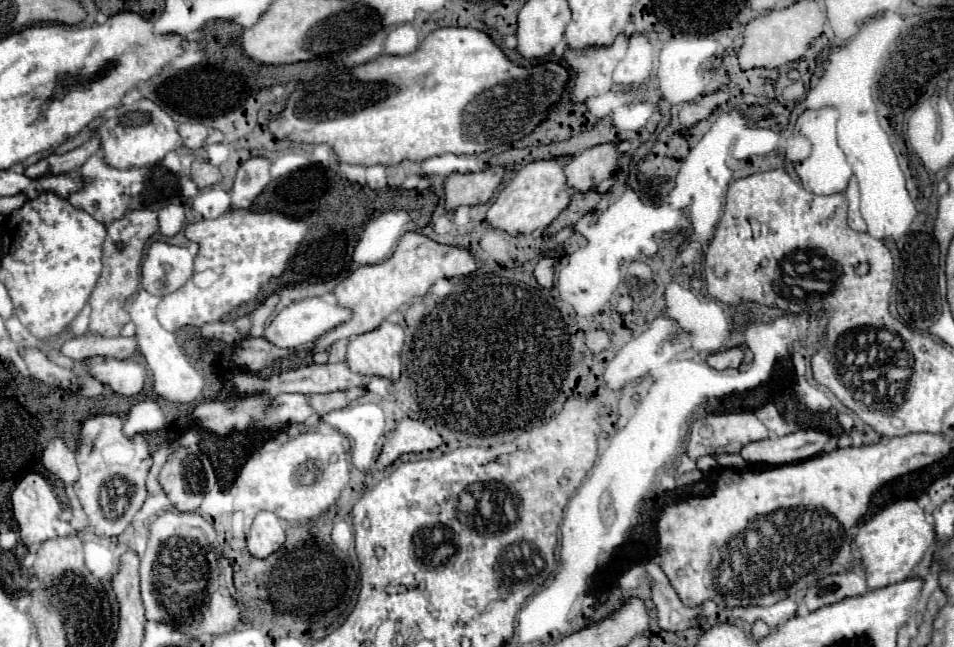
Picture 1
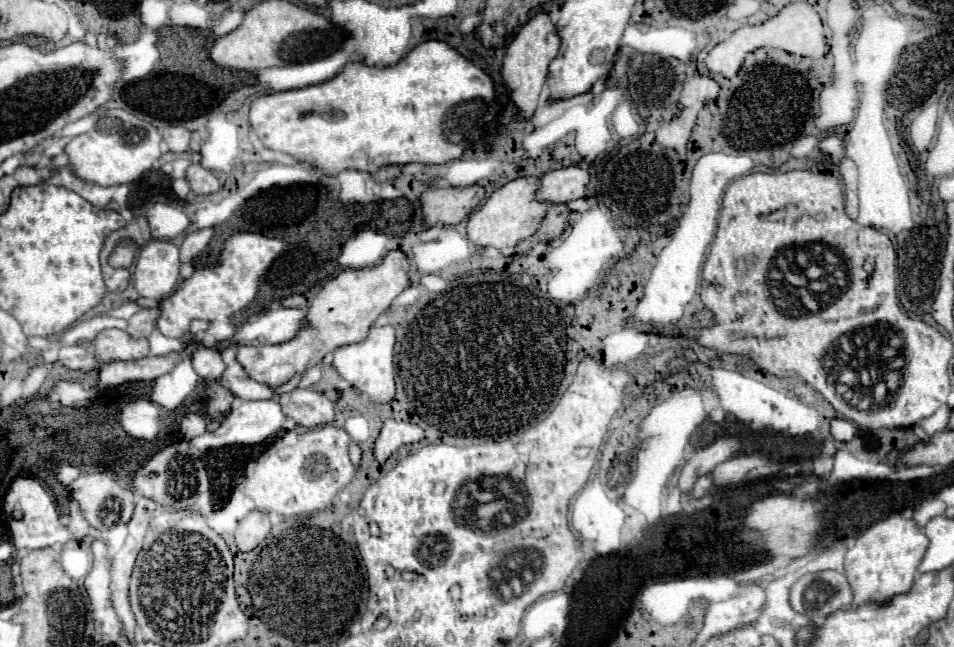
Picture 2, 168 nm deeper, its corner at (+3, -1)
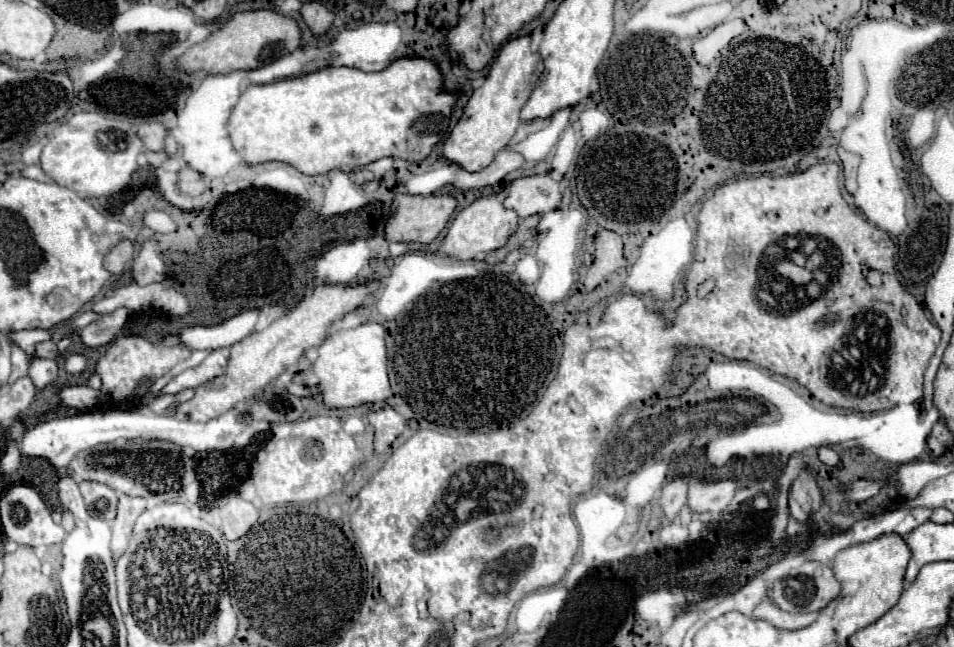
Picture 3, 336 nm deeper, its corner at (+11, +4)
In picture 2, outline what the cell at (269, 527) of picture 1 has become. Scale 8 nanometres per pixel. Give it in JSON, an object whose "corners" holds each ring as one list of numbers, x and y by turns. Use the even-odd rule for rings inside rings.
{"corners":[[249,512,235,530,235,544,239,550,249,552,259,546,271,530,271,522,263,512]]}

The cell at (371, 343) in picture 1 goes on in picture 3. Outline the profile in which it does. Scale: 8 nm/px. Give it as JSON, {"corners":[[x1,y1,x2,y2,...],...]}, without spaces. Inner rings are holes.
{"corners":[[363,323,353,329,335,331,319,347,319,357,313,363,313,371,319,377,319,389,327,407,357,407,391,397,383,335,385,329,379,323]]}

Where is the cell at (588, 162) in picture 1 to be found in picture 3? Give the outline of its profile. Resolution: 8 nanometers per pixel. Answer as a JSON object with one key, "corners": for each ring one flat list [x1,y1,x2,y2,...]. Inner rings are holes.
{"corners":[[549,173,515,179,505,189,505,207,515,209,521,217,529,217,535,213,543,215,555,209,561,199,563,195,559,183]]}

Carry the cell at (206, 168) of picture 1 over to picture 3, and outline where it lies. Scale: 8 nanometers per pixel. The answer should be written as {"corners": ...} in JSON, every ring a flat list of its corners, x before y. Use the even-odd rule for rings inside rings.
{"corners":[[183,167,179,171,179,187,187,195,201,195,205,191,205,183,203,183,201,175,197,171,193,171,191,167]]}

